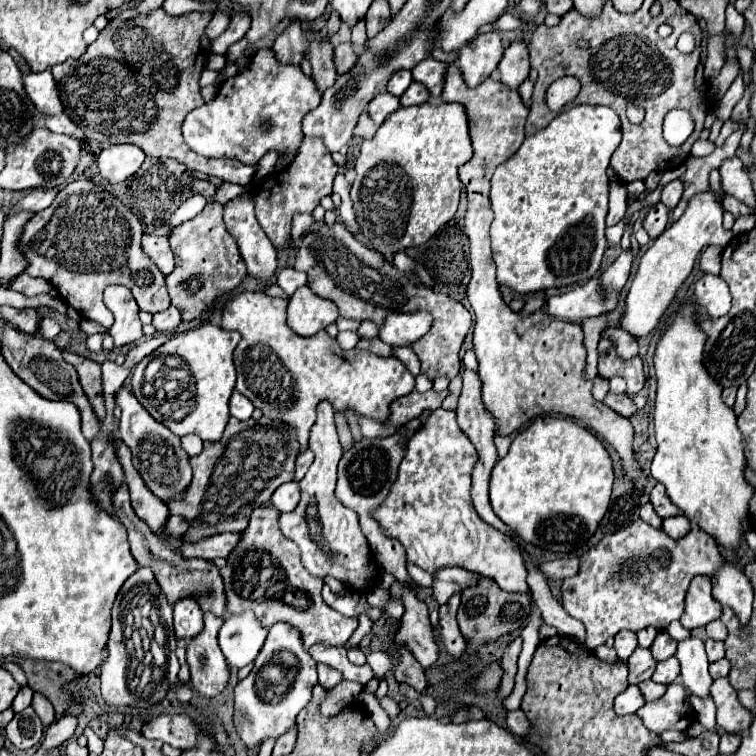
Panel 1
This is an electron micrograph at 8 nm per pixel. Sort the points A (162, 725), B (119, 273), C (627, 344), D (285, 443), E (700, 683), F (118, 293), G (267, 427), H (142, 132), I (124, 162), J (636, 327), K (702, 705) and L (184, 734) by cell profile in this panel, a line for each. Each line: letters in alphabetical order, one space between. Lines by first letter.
A L
B
C
D G
E
F
H
I
J
K

